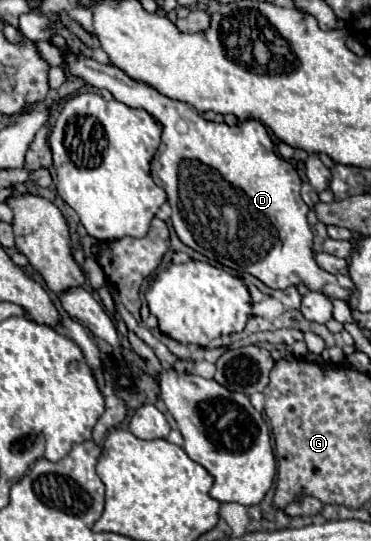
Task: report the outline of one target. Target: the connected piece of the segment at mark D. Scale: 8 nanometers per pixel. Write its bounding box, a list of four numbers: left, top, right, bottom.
[50,34,352,302]

